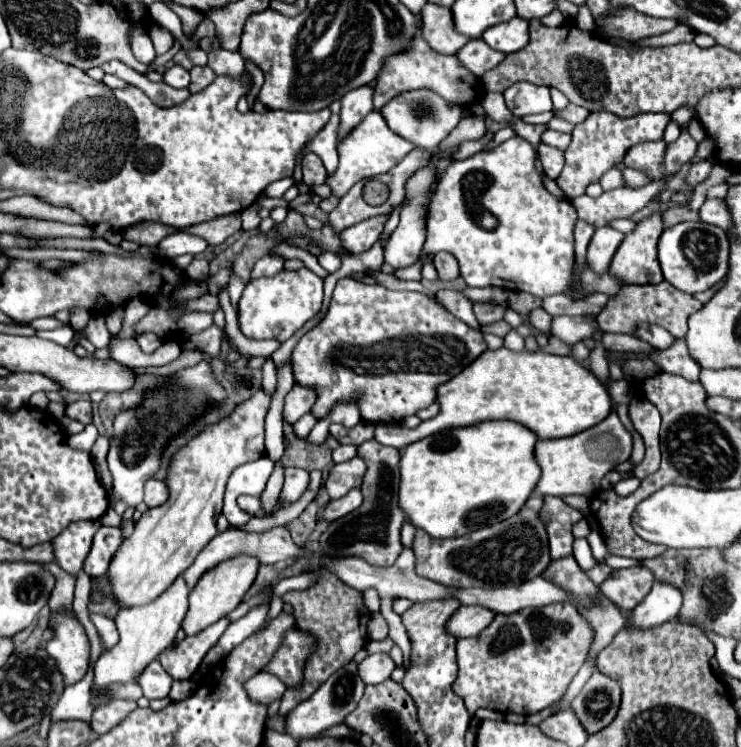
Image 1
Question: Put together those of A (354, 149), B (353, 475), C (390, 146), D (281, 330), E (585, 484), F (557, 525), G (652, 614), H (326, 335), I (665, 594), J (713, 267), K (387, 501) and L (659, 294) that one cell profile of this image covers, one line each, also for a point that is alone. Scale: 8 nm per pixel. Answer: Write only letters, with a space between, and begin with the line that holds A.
A C
B
D
E
F
G I
H
J
K
L

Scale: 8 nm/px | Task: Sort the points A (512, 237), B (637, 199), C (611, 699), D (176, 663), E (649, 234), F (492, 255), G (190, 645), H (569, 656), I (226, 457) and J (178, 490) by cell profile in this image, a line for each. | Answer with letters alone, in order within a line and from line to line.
A F
B
C
D G
E
H
I J

